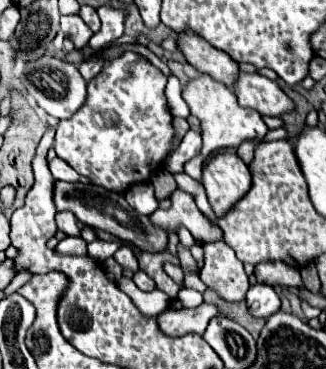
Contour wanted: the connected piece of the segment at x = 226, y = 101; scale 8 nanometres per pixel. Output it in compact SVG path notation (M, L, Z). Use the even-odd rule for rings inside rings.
M200 75L198 79L190 81L182 89L182 97L188 105L192 105L192 115L198 121L208 121L208 129L216 129L216 131L208 131L208 145L202 147L202 153L184 165L184 171L194 179L196 179L196 175L202 173L202 161L210 151L220 149L220 147L240 147L242 141L262 141L268 133L266 123L254 109L241 107L236 101L236 95L232 89L228 89L222 83L212 81L208 75Z

